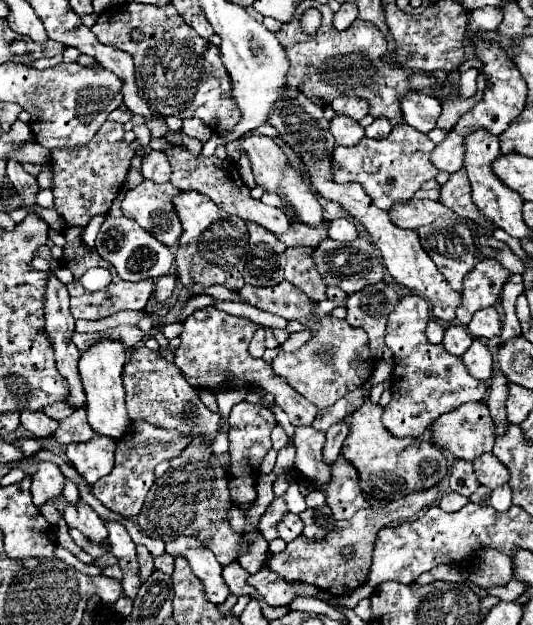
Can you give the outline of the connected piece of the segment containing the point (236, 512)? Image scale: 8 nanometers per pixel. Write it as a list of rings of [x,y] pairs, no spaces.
[[[230,507],[230,511],[228,511],[228,523],[234,527],[234,531],[238,531],[238,533],[244,533],[244,529],[246,529],[246,517],[244,517],[244,513],[242,513],[242,509],[240,507]]]

